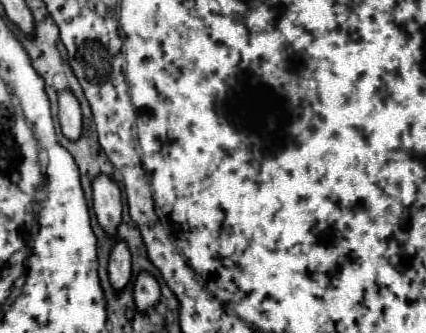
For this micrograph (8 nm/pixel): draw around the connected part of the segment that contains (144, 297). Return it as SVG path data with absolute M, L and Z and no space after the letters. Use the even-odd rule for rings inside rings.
M139 272L135 286L133 286L133 292L135 292L137 310L141 310L141 312L153 308L159 300L159 284L157 284L155 276L149 272Z

